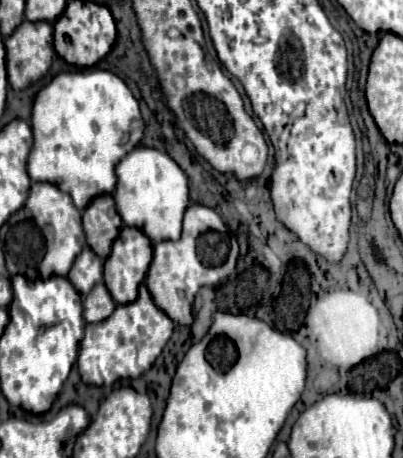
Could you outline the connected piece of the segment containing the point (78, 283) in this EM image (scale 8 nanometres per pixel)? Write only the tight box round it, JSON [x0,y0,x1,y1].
[67,247,103,297]

